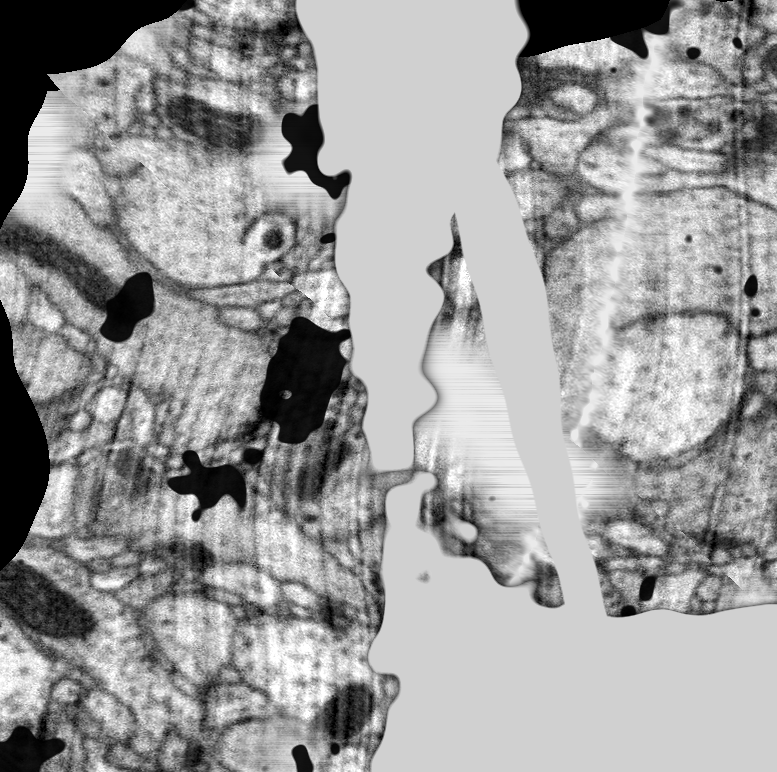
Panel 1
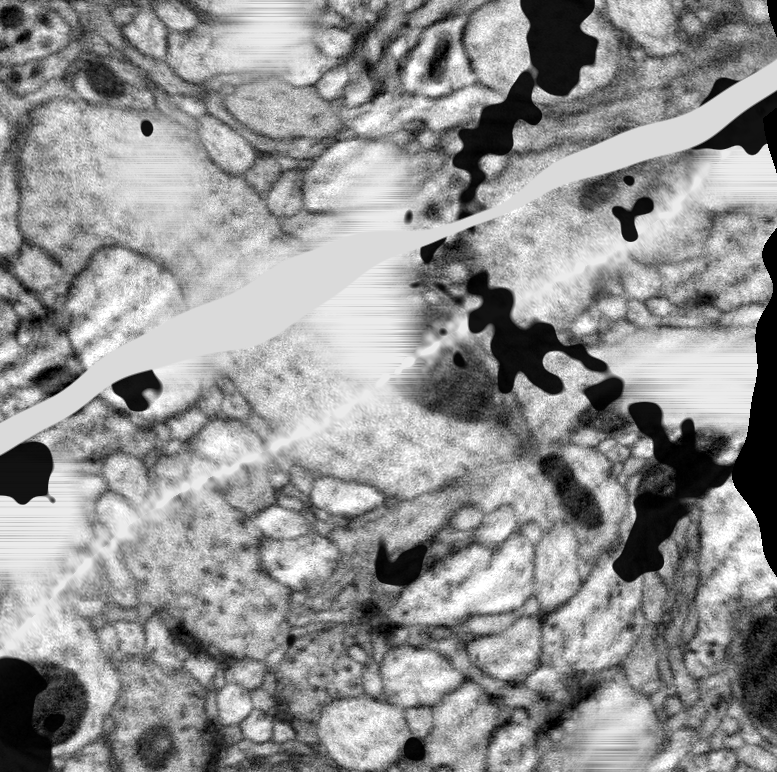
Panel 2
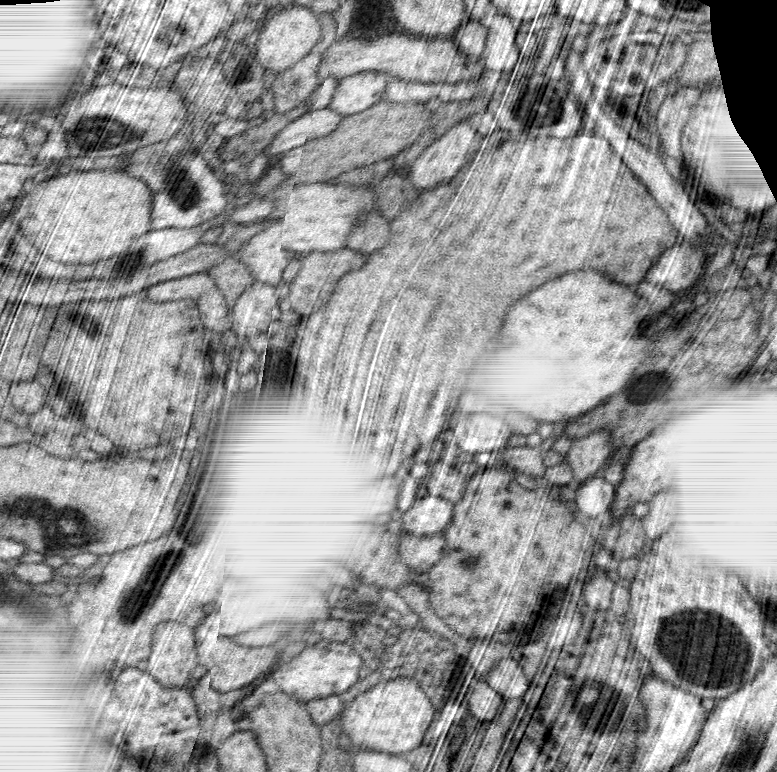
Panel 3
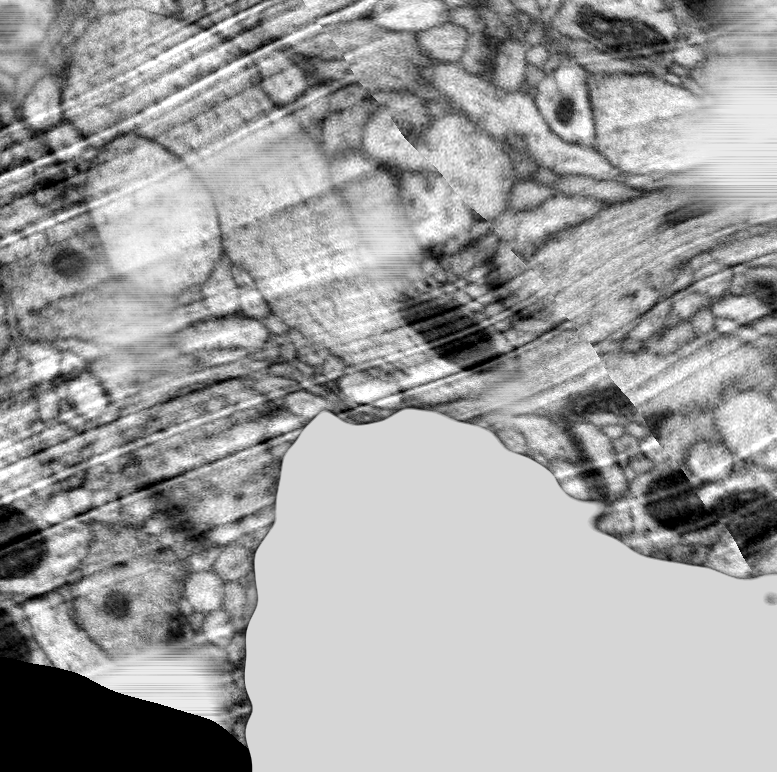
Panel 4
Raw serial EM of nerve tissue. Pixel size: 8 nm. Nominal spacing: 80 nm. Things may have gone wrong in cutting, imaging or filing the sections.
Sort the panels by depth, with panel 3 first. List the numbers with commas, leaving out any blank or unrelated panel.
3, 2, 4, 1

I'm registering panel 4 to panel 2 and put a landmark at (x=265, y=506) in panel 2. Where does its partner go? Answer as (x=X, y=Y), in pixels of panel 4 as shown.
(x=297, y=393)

